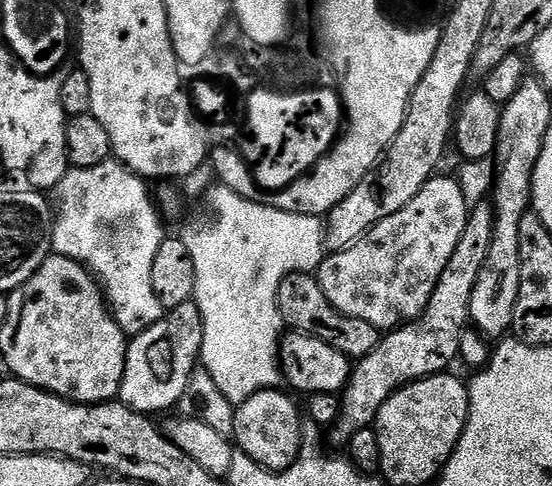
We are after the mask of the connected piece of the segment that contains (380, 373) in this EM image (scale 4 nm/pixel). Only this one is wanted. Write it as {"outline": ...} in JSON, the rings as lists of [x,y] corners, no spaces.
{"outline":[[[488,201],[472,207],[467,228],[463,228],[459,245],[451,260],[447,260],[447,268],[443,268],[443,276],[439,276],[439,284],[435,284],[435,292],[431,292],[431,300],[425,311],[414,322],[388,331],[375,352],[356,359],[349,382],[340,395],[341,415],[331,428],[331,434],[341,448],[348,447],[355,432],[363,432],[376,423],[379,408],[387,404],[394,392],[412,382],[446,373],[452,367],[449,365],[458,361],[461,341],[470,325],[471,292],[475,292],[475,280],[479,280],[479,272],[483,272],[483,264],[487,264],[487,252],[491,252],[496,219],[494,207]]]}

